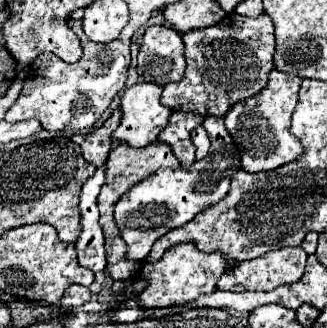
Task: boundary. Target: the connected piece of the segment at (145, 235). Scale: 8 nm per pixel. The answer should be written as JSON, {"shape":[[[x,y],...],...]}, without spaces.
{"shape":[[[204,118],[202,126],[206,128],[210,140],[212,140],[212,146],[210,146],[210,152],[202,158],[202,160],[196,160],[190,168],[178,168],[178,170],[158,170],[156,174],[152,174],[152,178],[146,178],[144,182],[136,184],[128,194],[124,194],[124,198],[116,204],[116,210],[114,210],[114,218],[116,218],[116,224],[120,228],[120,234],[122,234],[122,240],[126,242],[128,246],[128,260],[132,262],[142,262],[152,244],[164,236],[168,230],[174,230],[174,228],[180,228],[184,226],[186,222],[190,222],[196,214],[204,212],[206,208],[218,204],[226,194],[228,194],[228,184],[232,180],[232,176],[240,170],[240,152],[236,148],[236,144],[232,142],[232,138],[228,136],[228,130],[224,128],[224,118]]]}

